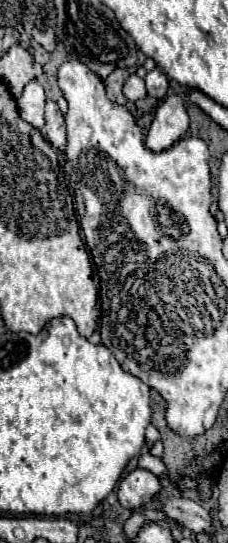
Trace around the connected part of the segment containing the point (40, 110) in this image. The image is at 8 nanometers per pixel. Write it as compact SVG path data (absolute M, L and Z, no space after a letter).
M30 81L22 93L22 97L16 99L18 109L22 113L22 119L28 121L30 125L42 129L44 127L44 103L46 103L46 95L42 85L38 85L36 81Z

